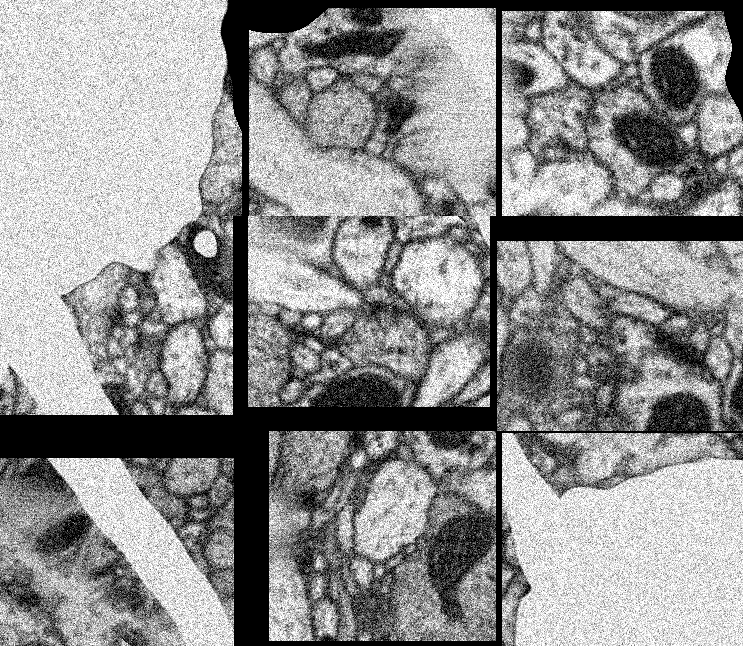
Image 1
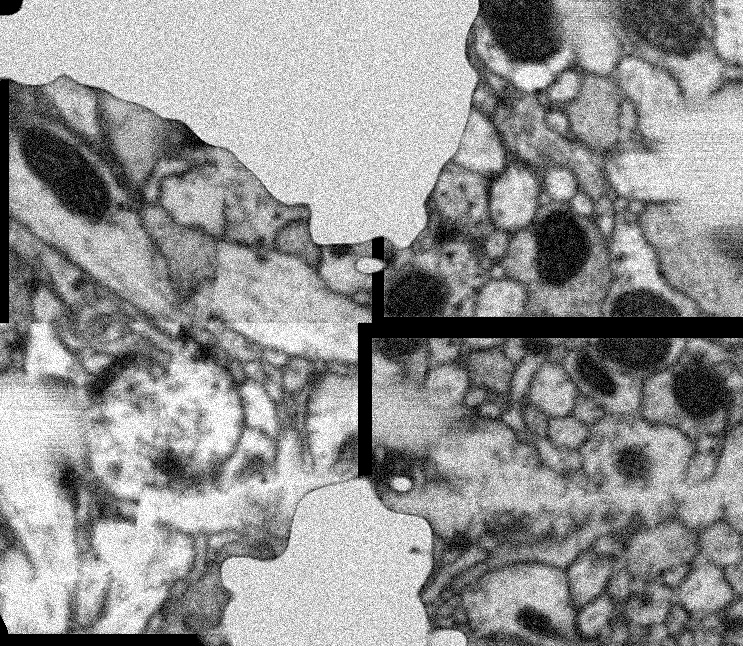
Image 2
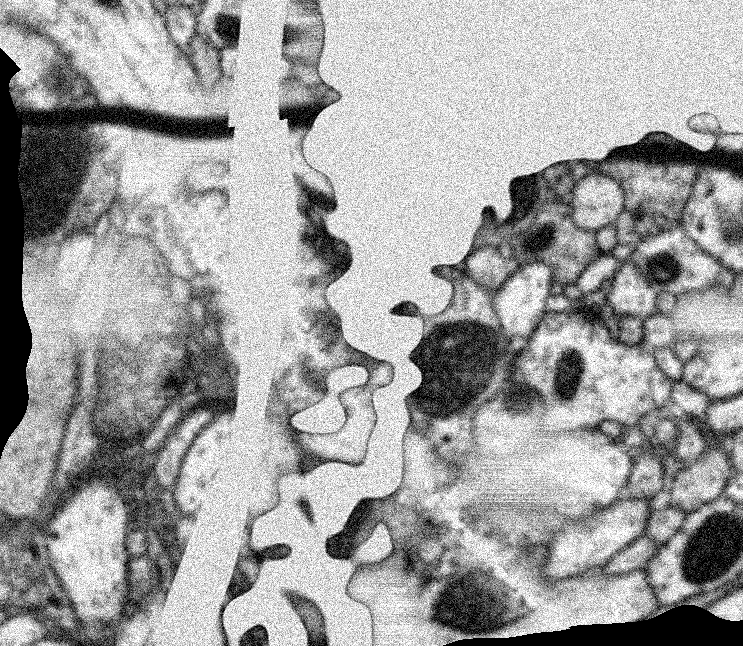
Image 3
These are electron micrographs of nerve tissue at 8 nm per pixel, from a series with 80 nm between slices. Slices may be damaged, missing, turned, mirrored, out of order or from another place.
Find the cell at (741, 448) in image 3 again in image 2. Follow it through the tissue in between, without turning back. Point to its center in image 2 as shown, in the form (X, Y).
(698, 510)

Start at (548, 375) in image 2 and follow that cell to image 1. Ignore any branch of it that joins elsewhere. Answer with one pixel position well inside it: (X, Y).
(225, 552)

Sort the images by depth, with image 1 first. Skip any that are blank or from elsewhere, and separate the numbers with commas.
1, 3, 2

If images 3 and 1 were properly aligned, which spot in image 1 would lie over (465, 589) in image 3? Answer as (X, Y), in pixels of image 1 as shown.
(346, 395)

